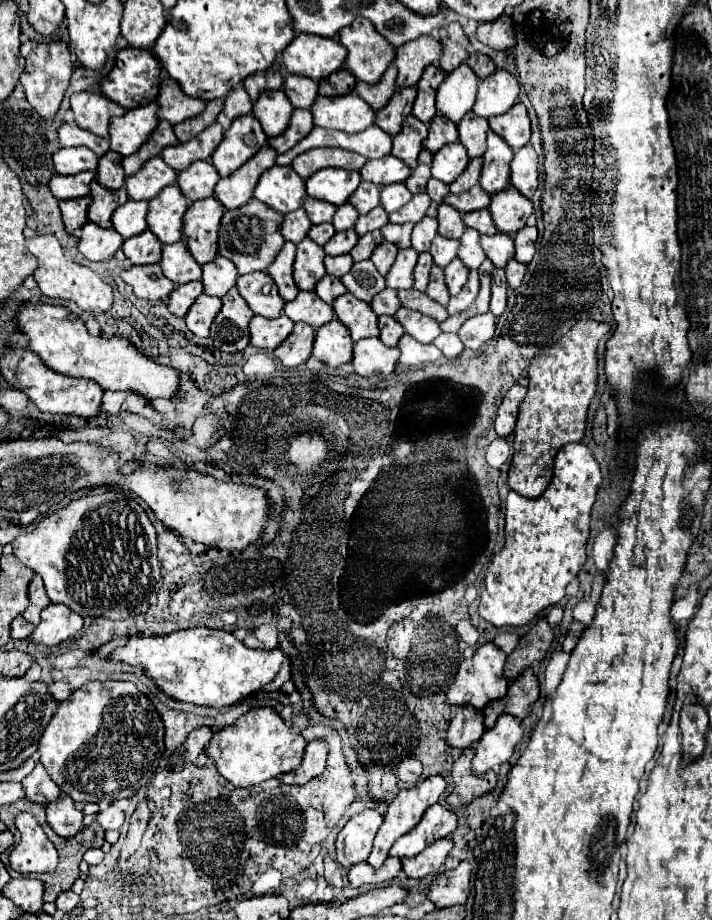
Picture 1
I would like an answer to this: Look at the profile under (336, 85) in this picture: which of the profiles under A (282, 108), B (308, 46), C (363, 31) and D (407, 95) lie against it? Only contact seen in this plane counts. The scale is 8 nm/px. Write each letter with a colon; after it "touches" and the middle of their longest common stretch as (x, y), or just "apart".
A: apart
B: touches (331, 73)
C: touches (350, 73)
D: apart

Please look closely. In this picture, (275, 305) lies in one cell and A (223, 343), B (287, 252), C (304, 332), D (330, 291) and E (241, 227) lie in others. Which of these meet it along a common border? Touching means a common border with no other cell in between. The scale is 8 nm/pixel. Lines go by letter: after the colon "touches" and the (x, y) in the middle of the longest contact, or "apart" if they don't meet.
A: touches (245, 301)
B: touches (276, 286)
C: apart
D: apart
E: touches (253, 271)

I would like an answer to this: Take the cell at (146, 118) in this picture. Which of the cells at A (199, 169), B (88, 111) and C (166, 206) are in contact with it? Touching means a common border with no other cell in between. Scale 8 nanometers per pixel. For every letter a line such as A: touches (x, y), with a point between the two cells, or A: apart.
A: apart
B: touches (109, 123)
C: apart

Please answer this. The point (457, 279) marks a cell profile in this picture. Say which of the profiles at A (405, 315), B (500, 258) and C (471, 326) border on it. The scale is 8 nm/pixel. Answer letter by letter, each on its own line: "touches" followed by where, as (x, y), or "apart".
A: apart
B: apart
C: apart

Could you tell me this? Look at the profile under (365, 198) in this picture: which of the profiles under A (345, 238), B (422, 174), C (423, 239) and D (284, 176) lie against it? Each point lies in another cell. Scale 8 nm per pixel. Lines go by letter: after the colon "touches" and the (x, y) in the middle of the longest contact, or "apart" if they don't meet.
A: apart
B: apart
C: apart
D: apart

